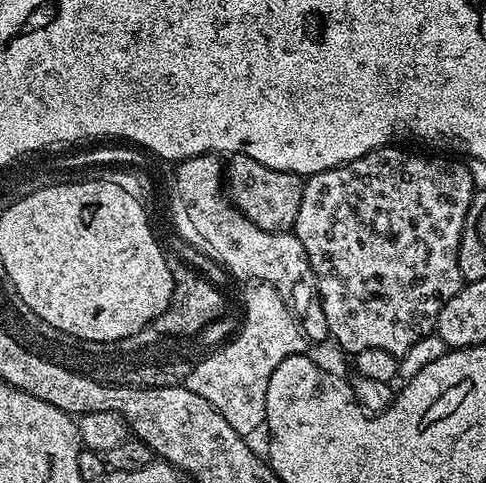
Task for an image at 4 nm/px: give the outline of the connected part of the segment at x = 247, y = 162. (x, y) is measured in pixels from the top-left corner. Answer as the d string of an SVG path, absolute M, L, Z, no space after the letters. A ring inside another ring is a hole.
M242 153L236 154L230 161L233 162L227 165L227 192L238 211L263 231L290 232L303 199L305 182L302 174L272 169Z

